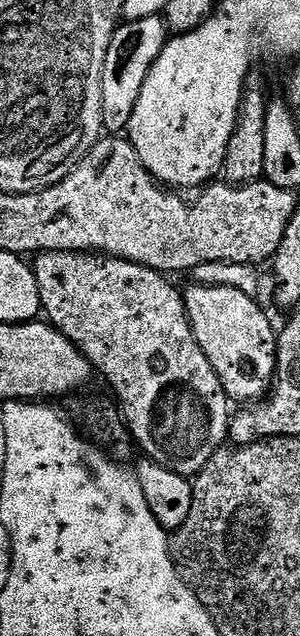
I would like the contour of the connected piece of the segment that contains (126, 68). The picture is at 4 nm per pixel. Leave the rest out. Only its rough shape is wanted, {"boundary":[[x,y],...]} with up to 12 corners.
{"boundary":[[160,16],[118,24],[103,59],[101,128],[128,130],[166,40]]}

